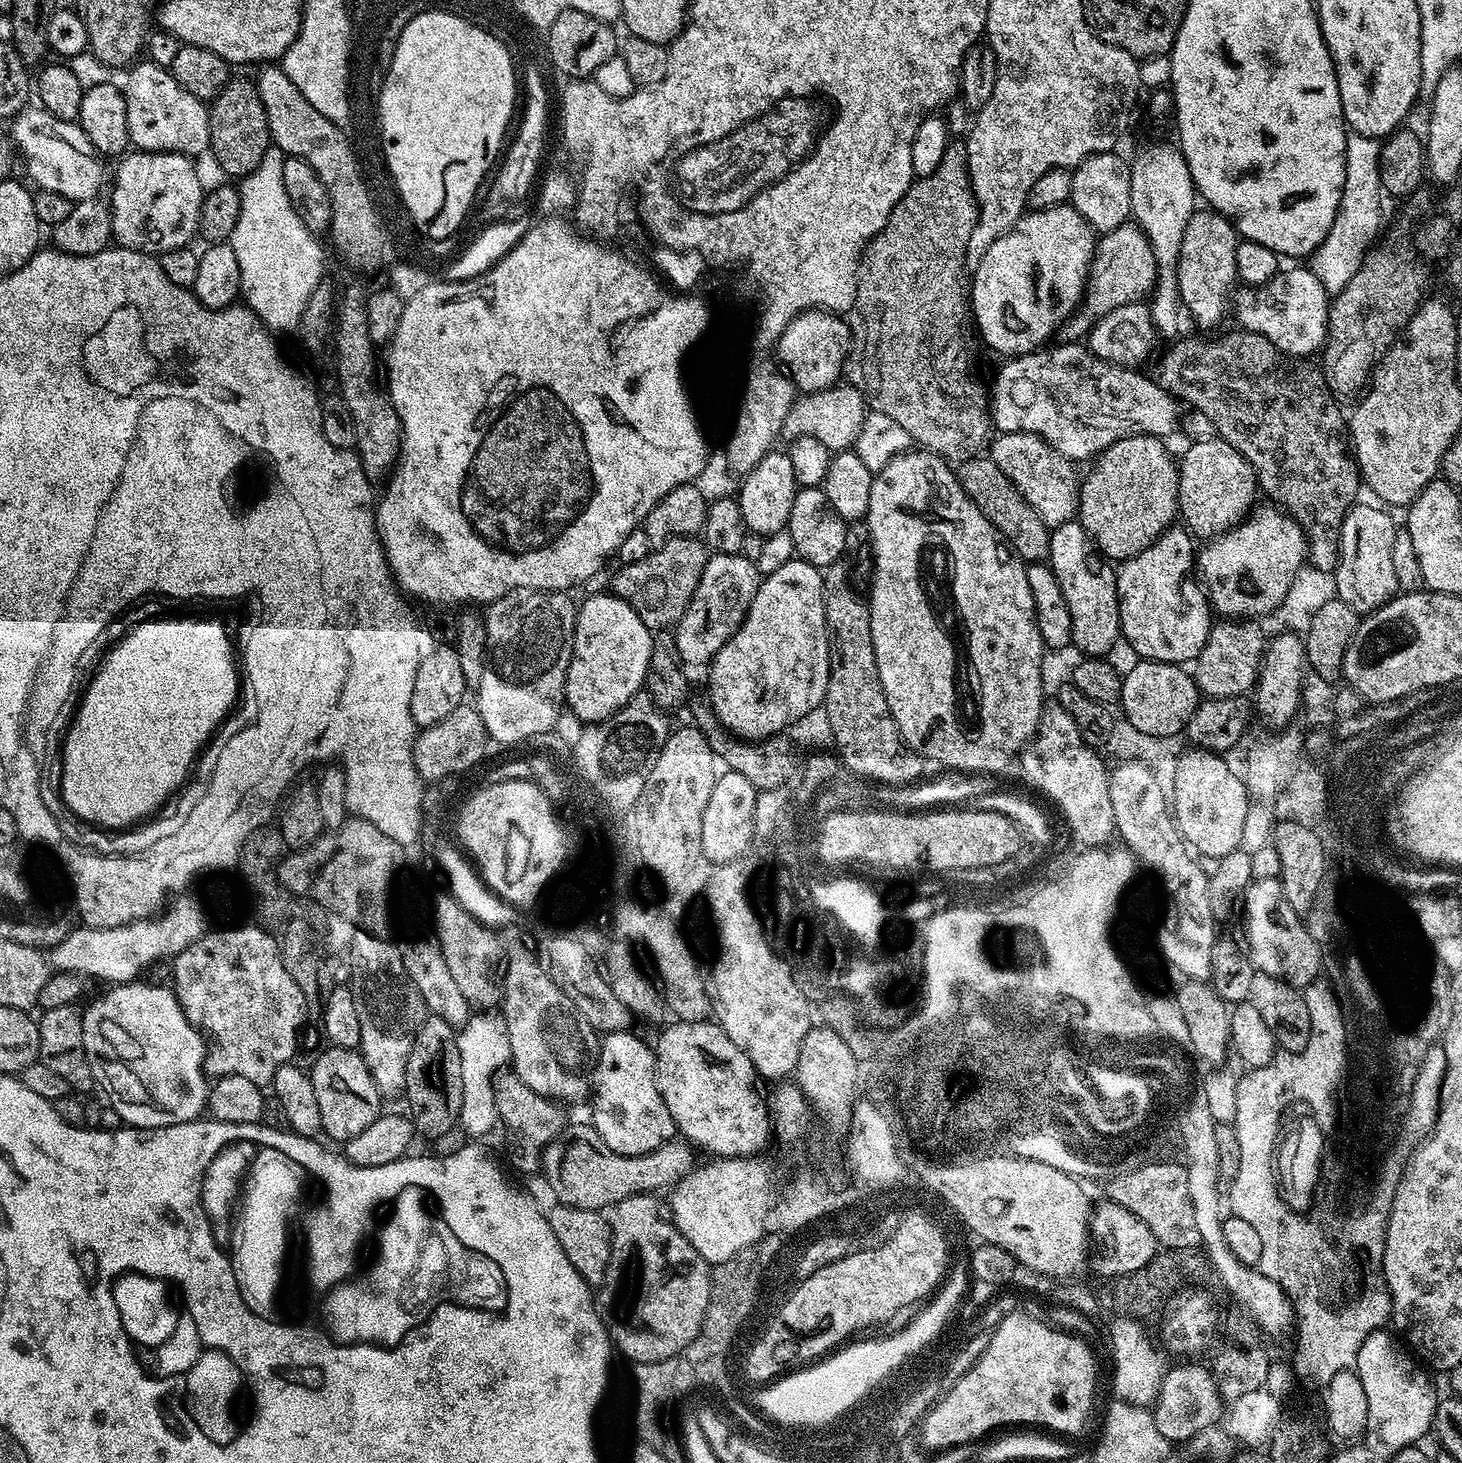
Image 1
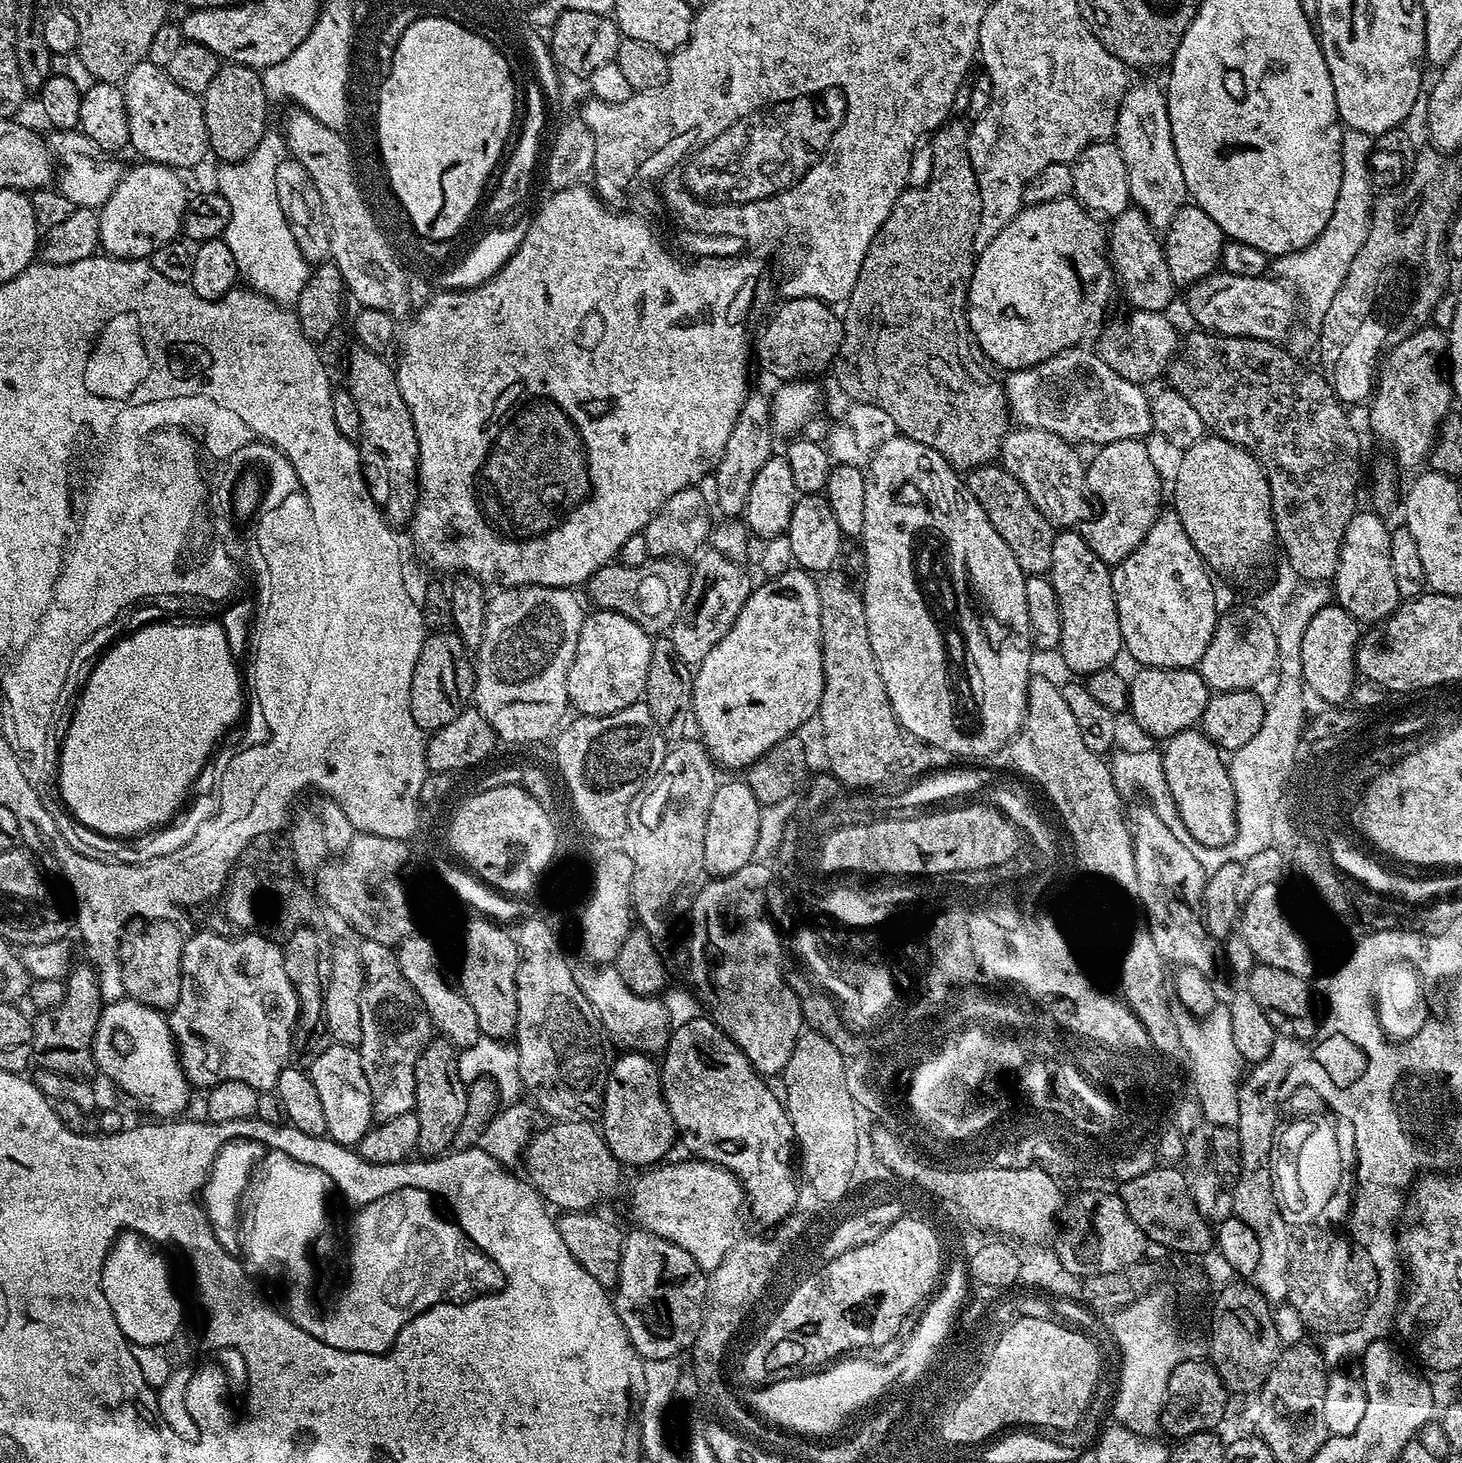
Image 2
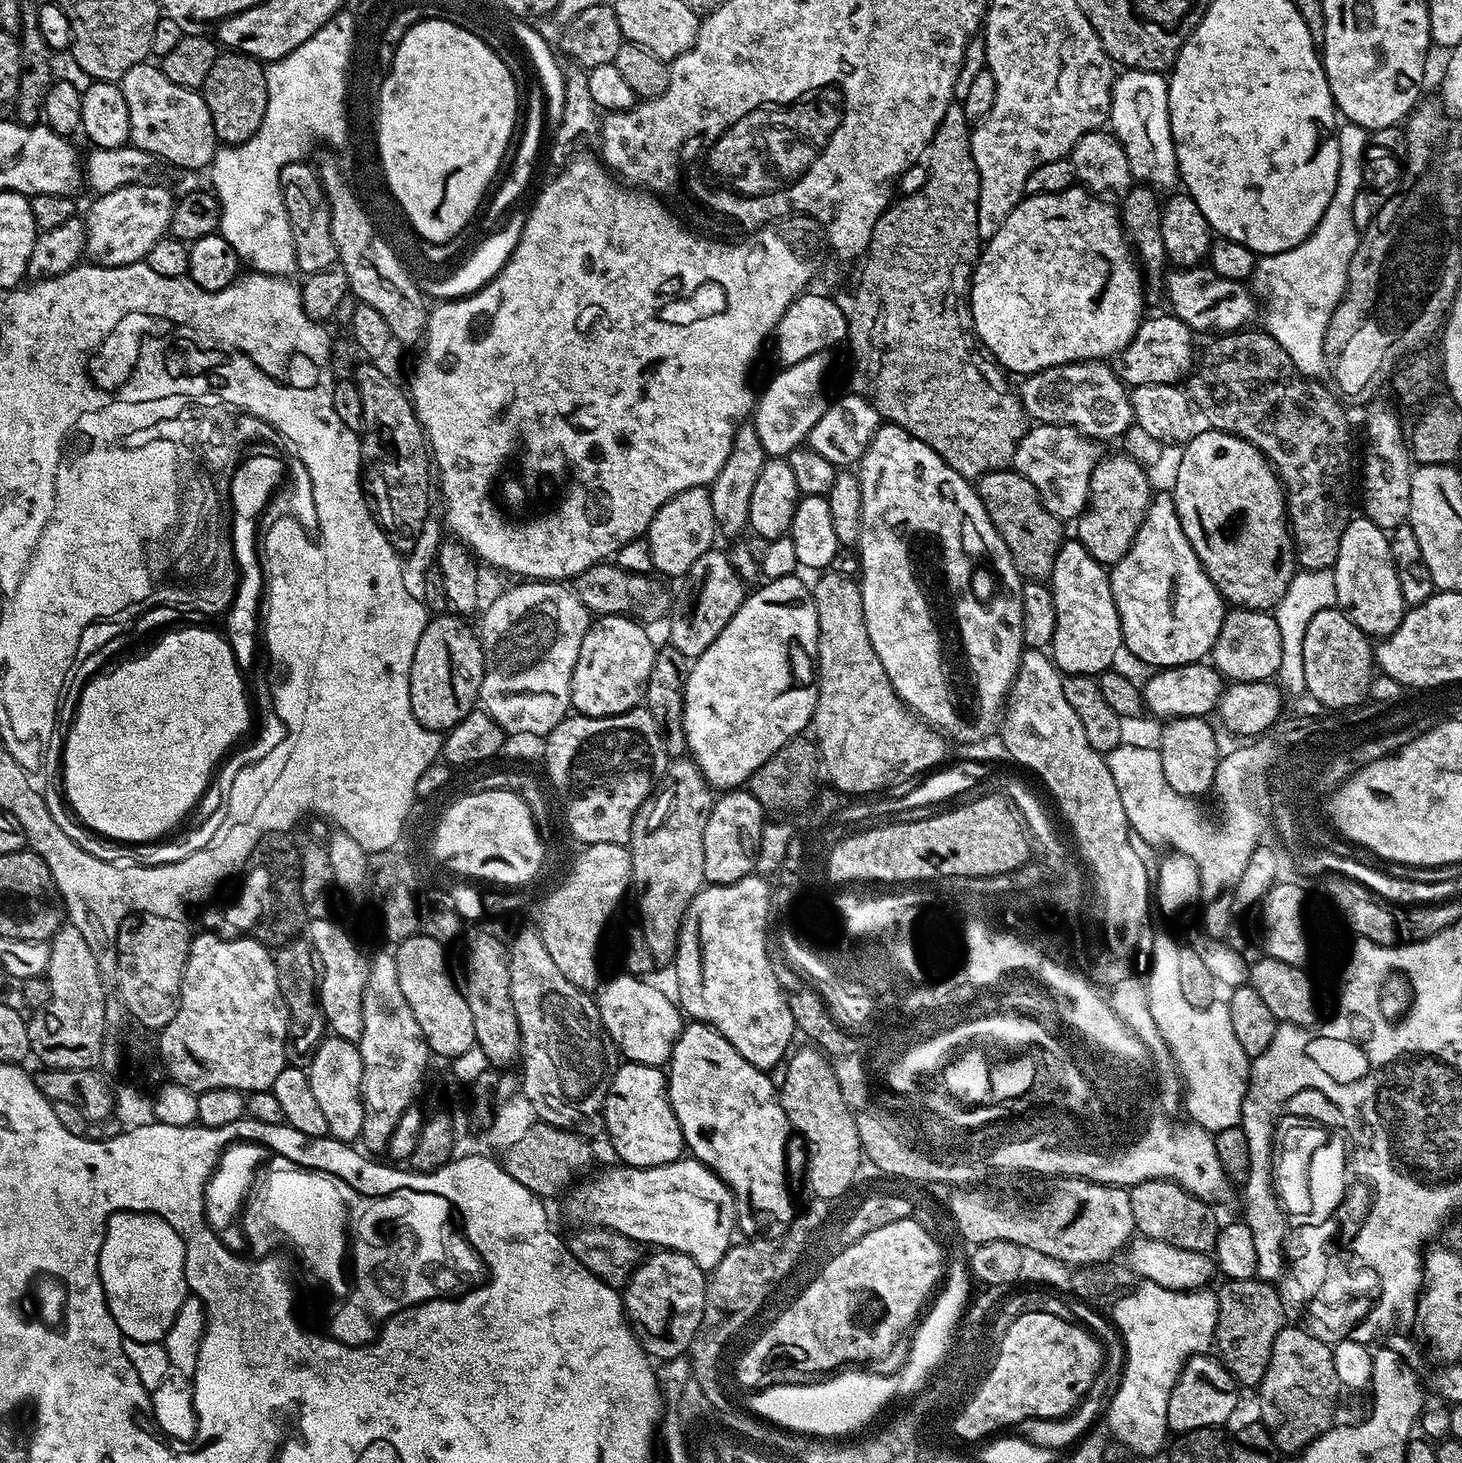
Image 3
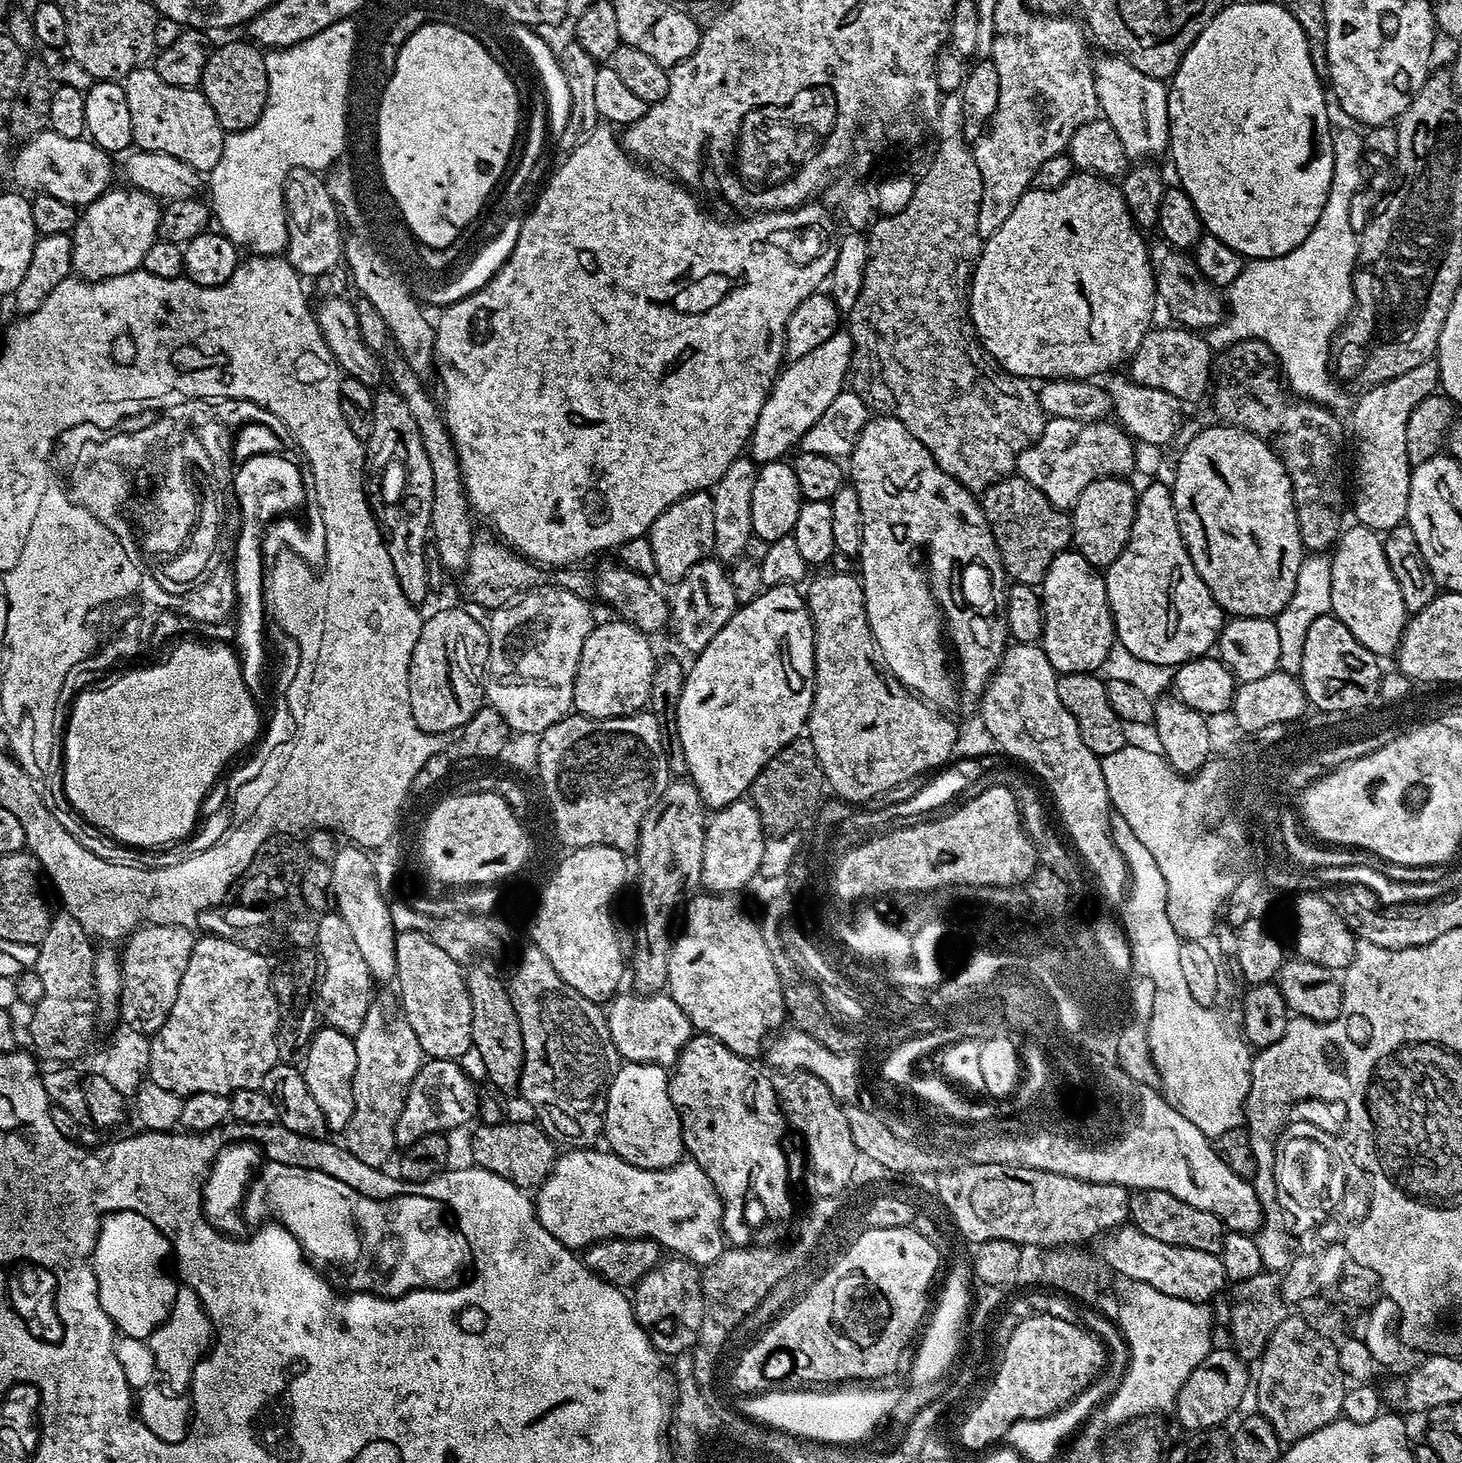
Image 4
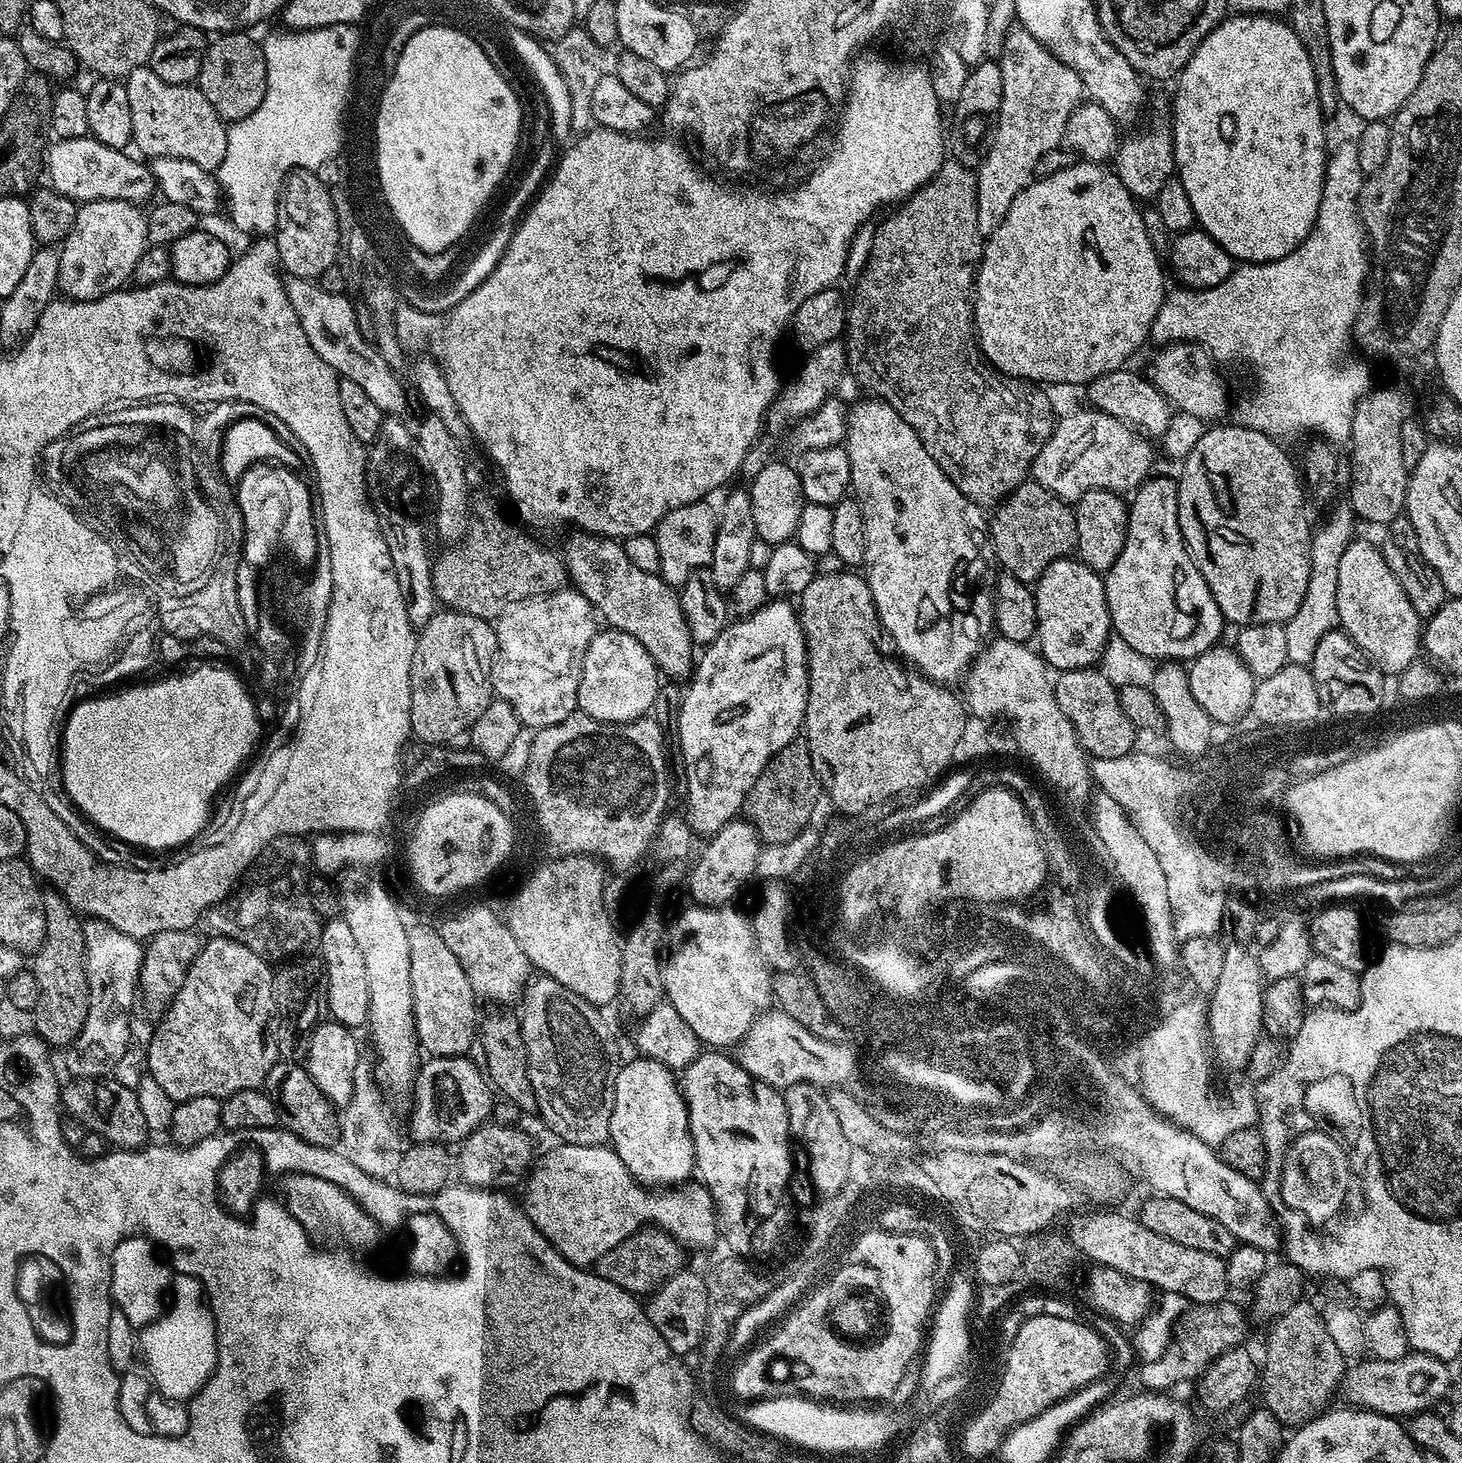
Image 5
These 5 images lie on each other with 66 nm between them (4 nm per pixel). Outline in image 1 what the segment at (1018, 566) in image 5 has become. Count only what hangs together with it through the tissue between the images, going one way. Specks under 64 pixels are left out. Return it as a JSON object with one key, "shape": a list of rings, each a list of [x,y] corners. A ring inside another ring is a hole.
{"shape":[[[981,454],[973,456],[971,460],[962,460],[955,465],[956,481],[964,487],[964,493],[982,510],[982,514],[994,527],[996,531],[1004,537],[1009,548],[1025,562],[1044,562],[1048,559],[1050,550],[1051,531],[1042,522],[1042,518],[1022,498],[1022,494],[998,470],[996,463],[987,455]]]}

